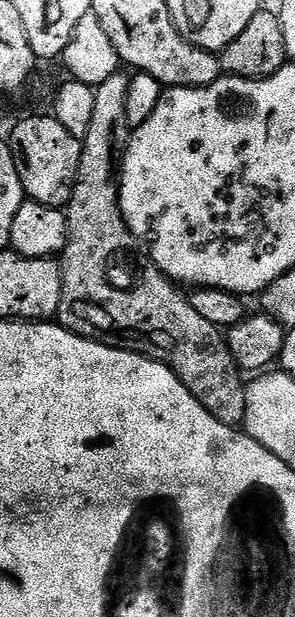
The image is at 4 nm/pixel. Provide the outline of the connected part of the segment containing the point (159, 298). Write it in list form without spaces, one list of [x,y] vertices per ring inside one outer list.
[[[120,72],[109,76],[105,84],[95,87],[97,100],[93,104],[93,121],[89,123],[89,132],[81,139],[83,151],[79,175],[65,207],[67,247],[61,255],[63,291],[57,322],[82,338],[93,338],[124,350],[134,350],[145,358],[165,364],[214,418],[221,420],[221,424],[239,428],[245,420],[247,388],[244,375],[229,352],[224,331],[205,320],[205,316],[199,315],[190,297],[186,293],[182,294],[179,291],[182,289],[155,267],[155,261],[139,239],[131,235],[119,207],[121,155],[127,149],[129,137],[127,93],[131,78],[125,74]]]

